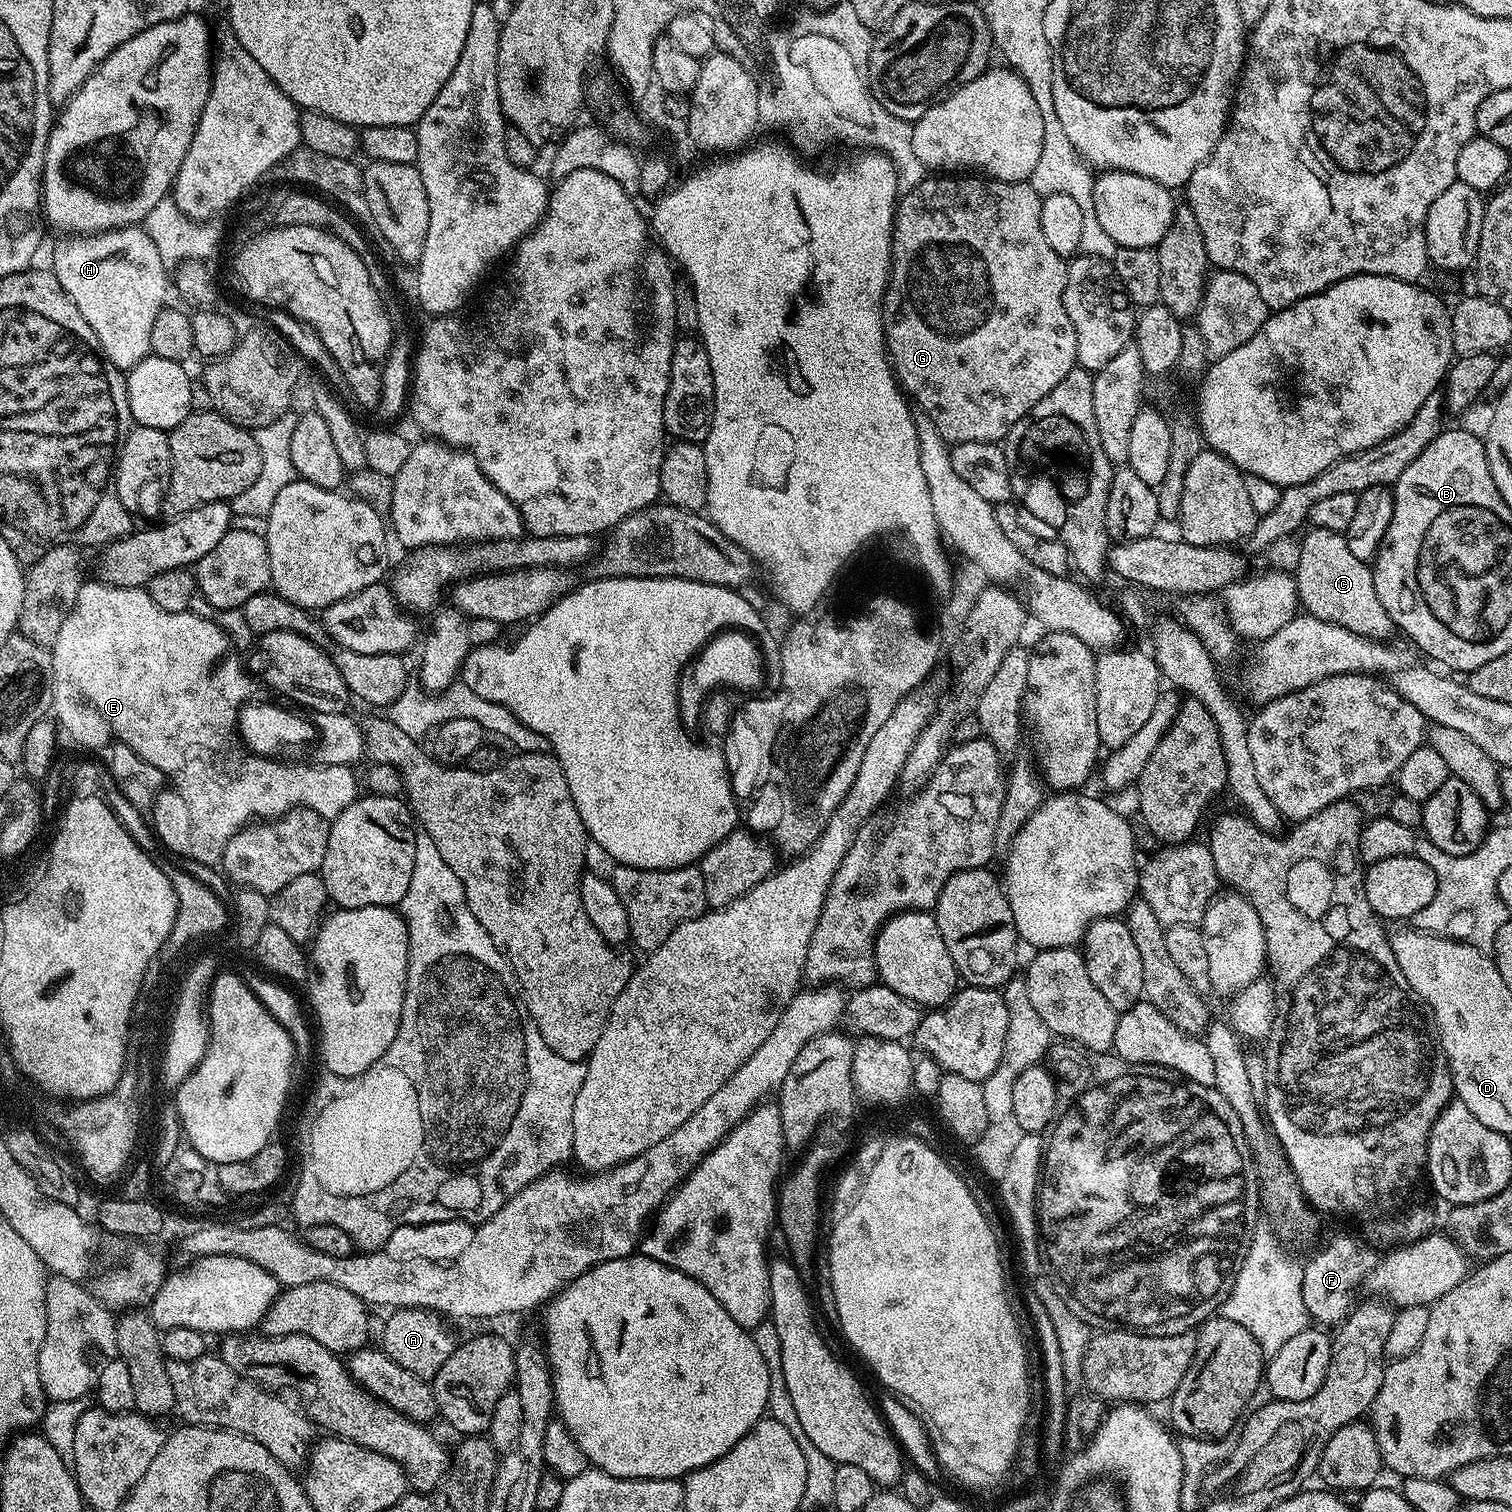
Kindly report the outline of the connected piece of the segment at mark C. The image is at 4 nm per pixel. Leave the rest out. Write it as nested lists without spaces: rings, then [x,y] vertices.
[[[1312,528],[1309,533],[1300,544],[1300,561],[1294,571],[1296,595],[1303,611],[1359,636],[1387,641],[1394,625],[1386,606],[1378,602],[1372,568],[1352,553],[1347,535],[1321,528]]]

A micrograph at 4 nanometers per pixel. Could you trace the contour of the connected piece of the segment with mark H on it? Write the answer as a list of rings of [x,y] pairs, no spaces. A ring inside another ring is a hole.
[[[143,227],[112,228],[108,232],[64,238],[52,252],[50,268],[55,272],[62,290],[71,298],[74,306],[78,306],[78,314],[82,314],[90,330],[94,330],[99,351],[111,367],[127,370],[150,355],[154,320],[166,307],[164,299],[168,296],[168,290],[170,294],[170,272],[164,268],[157,247]]]

